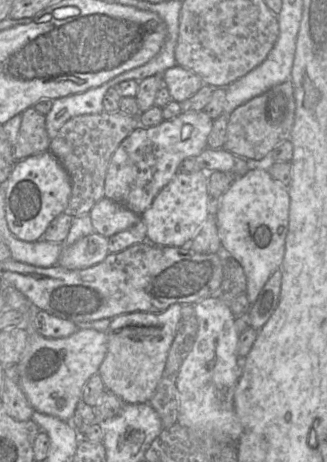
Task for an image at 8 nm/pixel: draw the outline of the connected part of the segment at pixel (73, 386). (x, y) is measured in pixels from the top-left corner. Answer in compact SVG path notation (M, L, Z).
M31 320L27 322L27 324L24 324L24 326L16 326L16 327L23 327L27 330L27 333L28 333L28 340L27 340L26 348L24 350L24 353L21 359L16 364L17 372L18 372L18 382L19 382L19 386L21 390L25 394L28 402L30 403L34 411L38 411L40 413L55 416L63 421L70 422L75 412L76 405L78 401L81 399L83 387L85 386L86 382L89 380L91 376L98 374L99 367L106 356L106 352L107 352L106 332L100 332L94 329L80 329L80 330L75 331L72 335L68 337L46 338L40 335L38 332L36 332L33 328L31 328Z

